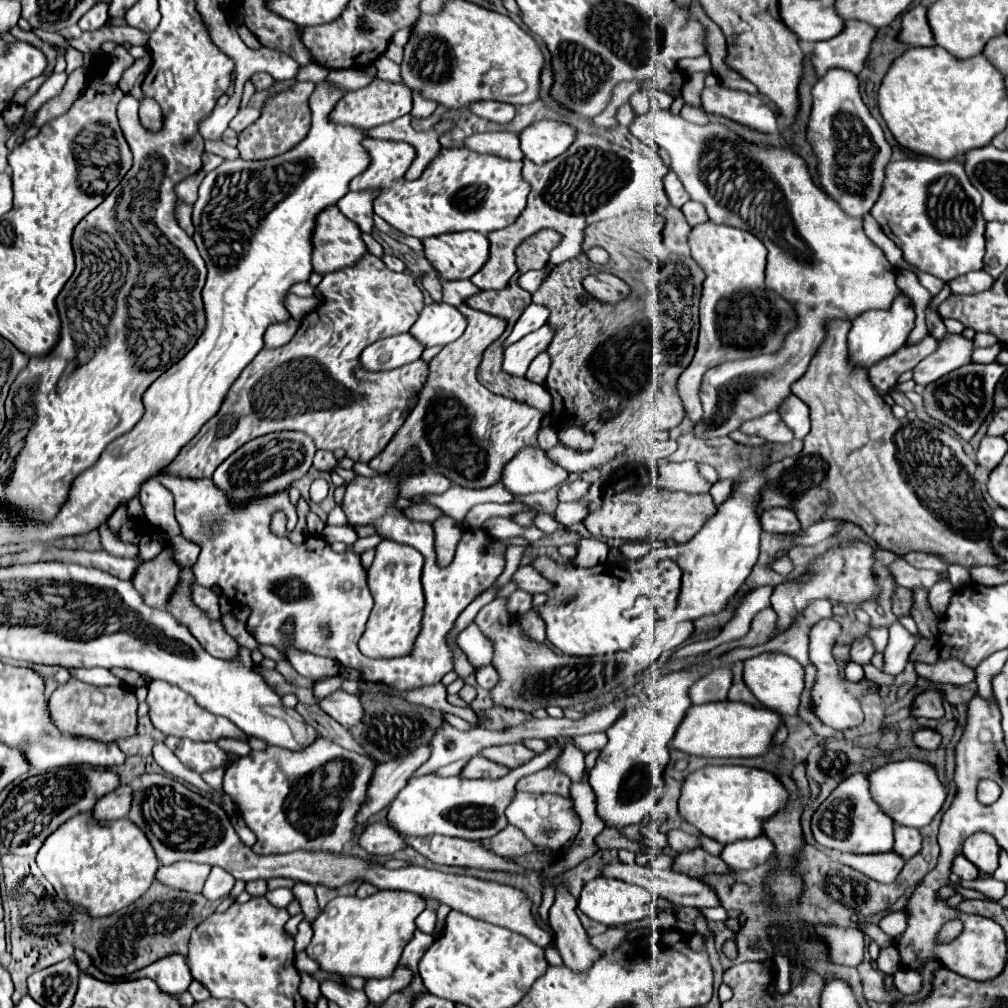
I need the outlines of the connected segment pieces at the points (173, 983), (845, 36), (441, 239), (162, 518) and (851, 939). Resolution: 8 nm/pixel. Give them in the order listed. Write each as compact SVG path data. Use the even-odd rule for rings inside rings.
M180 954L166 956L150 964L144 970L144 976L154 980L162 992L168 992L172 996L180 996L182 992L186 992L192 982L192 974L186 964L186 958Z
M846 20L840 34L814 44L810 64L816 76L824 76L832 68L842 68L854 74L860 72L870 52L870 42L874 34L876 28L870 24L860 20Z
M456 232L424 238L428 262L438 272L440 280L472 278L474 272L488 260L488 238L480 232Z
M156 478L148 480L148 484L140 488L140 502L144 506L146 520L160 536L170 538L180 534L180 526L174 518L174 498L162 484L158 484Z
M820 926L814 930L818 936L826 938L830 944L830 956L834 964L858 966L864 958L864 934L854 928L840 926Z

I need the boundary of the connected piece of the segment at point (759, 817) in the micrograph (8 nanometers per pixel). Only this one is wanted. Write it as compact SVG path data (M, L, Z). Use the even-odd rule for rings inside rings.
M704 766L682 784L678 810L684 820L694 824L698 832L720 842L730 844L762 834L762 822L776 814L788 798L786 788L772 772L748 766Z

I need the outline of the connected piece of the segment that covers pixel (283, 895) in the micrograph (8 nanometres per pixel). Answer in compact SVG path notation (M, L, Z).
M276 888L276 890L270 890L270 892L266 894L266 898L268 898L268 902L270 902L272 906L286 908L288 902L294 898L294 894L292 894L288 888Z

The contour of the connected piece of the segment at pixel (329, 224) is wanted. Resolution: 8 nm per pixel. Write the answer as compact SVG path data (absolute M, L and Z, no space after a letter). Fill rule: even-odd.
M336 206L324 208L316 216L316 236L312 236L313 270L323 276L332 270L356 264L366 252L360 228Z

